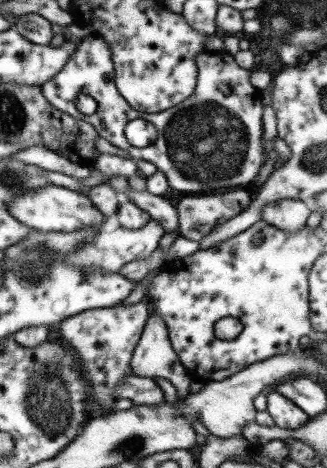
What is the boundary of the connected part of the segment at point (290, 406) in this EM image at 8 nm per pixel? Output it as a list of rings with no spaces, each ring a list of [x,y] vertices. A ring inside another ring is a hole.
[[[268,390],[266,397],[267,413],[273,418],[275,425],[285,429],[297,429],[308,422],[310,417],[307,413],[284,395]]]

